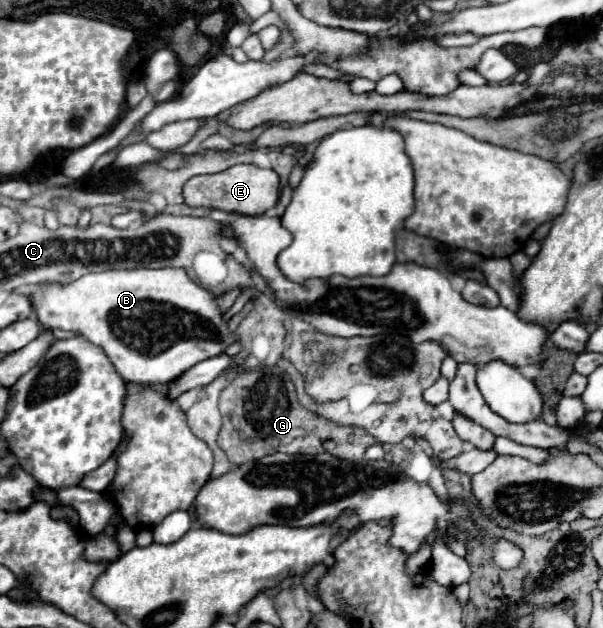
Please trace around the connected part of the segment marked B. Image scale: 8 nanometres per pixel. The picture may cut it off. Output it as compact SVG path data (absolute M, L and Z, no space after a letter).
M120 269L90 273L72 285L40 285L40 291L30 293L34 311L48 329L76 331L92 345L100 347L126 383L138 387L166 385L188 371L192 365L220 355L232 341L232 335L222 321L216 297L196 285L184 269Z

